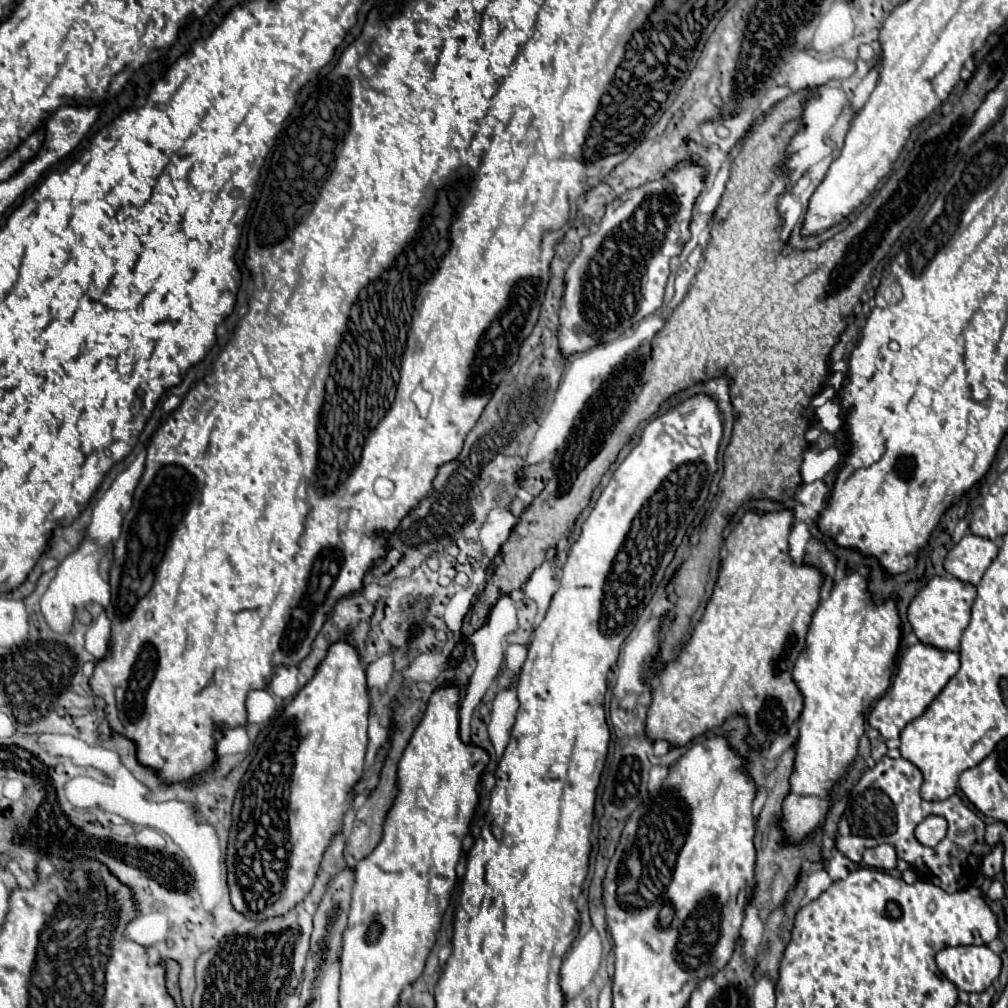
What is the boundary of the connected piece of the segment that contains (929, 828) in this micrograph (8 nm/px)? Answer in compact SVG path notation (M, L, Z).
M928 816L916 826L916 838L924 846L934 847L946 836L948 824L942 816Z

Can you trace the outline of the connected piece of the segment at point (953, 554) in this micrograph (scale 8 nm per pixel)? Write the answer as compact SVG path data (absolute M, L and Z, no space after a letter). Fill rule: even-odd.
M966 534L946 556L944 568L950 576L976 586L986 568L994 562L998 546L992 540Z

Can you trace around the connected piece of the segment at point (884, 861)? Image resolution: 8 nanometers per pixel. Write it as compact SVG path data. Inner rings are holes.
M882 844L876 848L870 848L864 852L862 862L870 868L878 868L878 870L894 870L896 868L896 850L894 846Z

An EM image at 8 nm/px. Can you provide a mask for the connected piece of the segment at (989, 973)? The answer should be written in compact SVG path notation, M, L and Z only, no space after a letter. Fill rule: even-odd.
M956 946L936 954L940 972L964 992L984 992L998 976L1002 962L988 946Z

